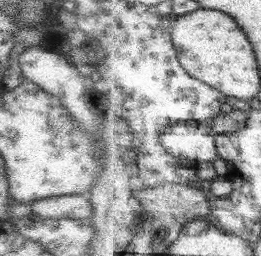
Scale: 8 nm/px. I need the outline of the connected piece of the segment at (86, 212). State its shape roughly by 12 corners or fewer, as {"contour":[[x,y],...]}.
{"contour":[[85,195],[32,201],[30,215],[43,219],[90,219]]}

